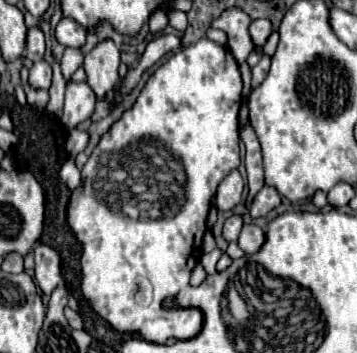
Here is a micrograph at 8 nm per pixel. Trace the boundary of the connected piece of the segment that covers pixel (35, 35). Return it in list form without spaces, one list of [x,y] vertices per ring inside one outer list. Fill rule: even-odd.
[[[29,28],[25,56],[31,58],[33,62],[39,62],[39,60],[43,60],[43,54],[45,54],[45,38],[43,38],[43,32],[39,28]]]

